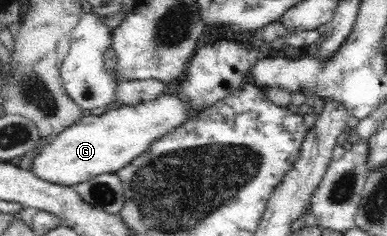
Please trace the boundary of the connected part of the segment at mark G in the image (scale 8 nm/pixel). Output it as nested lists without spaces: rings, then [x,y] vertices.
[[[173,87],[138,105],[121,105],[101,115],[84,116],[53,136],[50,144],[41,149],[33,160],[31,171],[47,182],[63,186],[77,186],[97,175],[115,173],[144,154],[152,142],[179,128],[185,120],[198,113],[189,109],[179,97]]]

